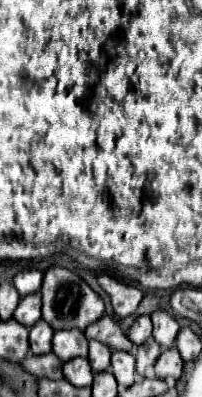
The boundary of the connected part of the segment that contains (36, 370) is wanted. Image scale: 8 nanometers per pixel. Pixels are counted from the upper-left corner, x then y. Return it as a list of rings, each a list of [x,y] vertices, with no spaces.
[[[54,352],[42,354],[42,356],[28,356],[22,360],[22,366],[26,372],[30,372],[38,378],[50,378],[50,380],[64,378],[62,376],[62,360],[58,356],[54,356]]]

